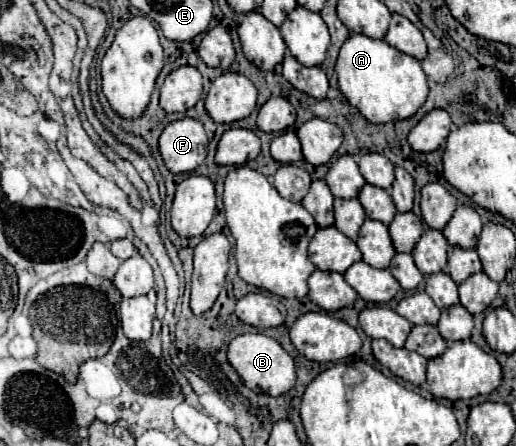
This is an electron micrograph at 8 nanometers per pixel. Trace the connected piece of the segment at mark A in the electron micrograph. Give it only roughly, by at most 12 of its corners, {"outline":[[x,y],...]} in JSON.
{"outline":[[352,33],[338,87],[370,123],[412,117],[428,97],[416,57]]}

